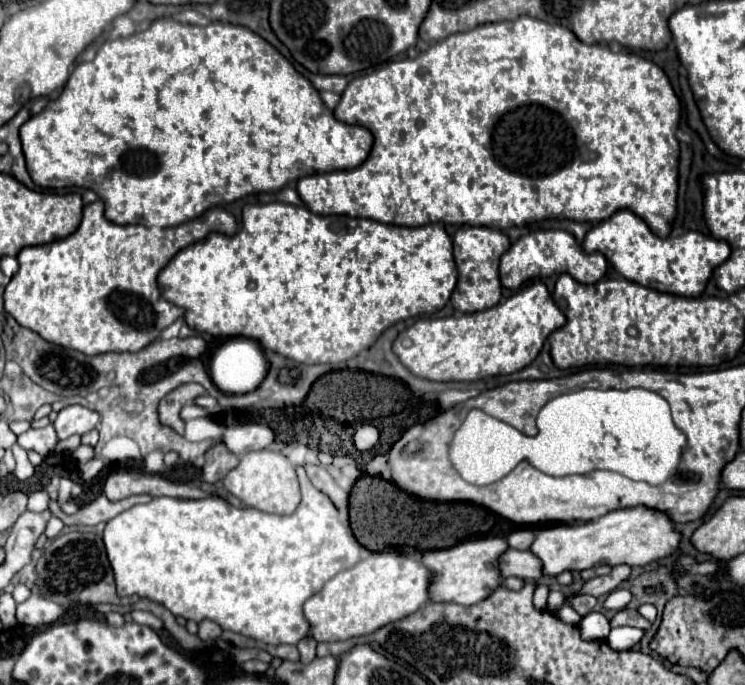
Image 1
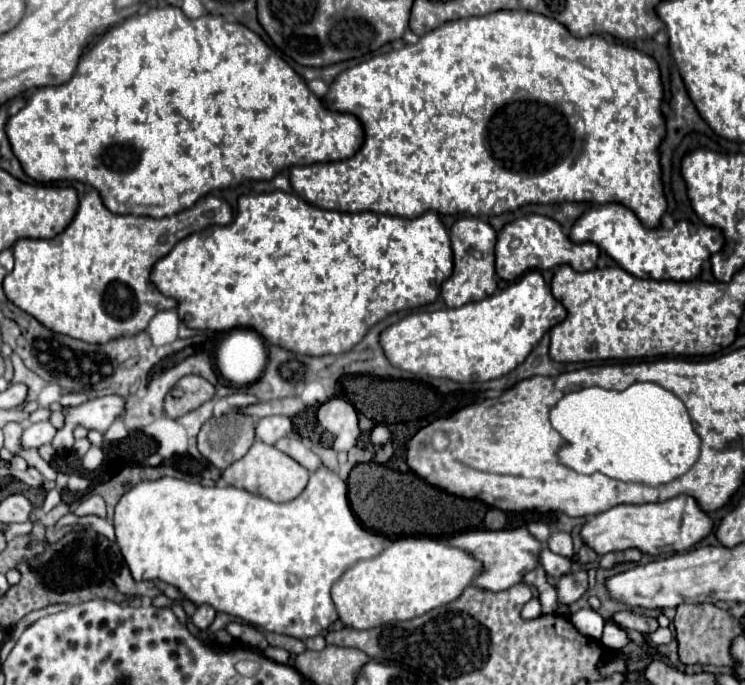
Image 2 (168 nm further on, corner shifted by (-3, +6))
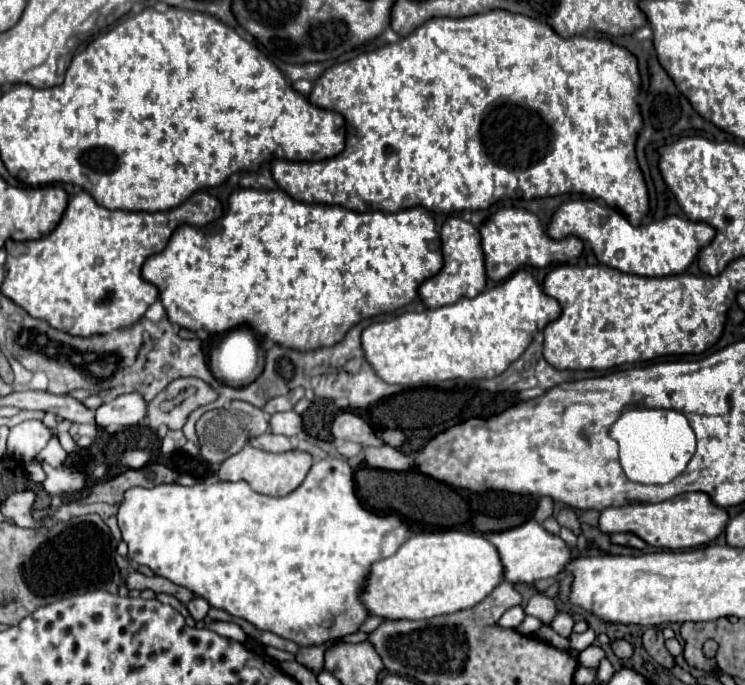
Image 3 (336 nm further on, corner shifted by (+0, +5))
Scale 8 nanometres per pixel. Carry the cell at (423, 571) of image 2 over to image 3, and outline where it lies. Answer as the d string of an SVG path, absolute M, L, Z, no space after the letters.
M463 531L421 533L409 537L395 555L371 565L361 603L369 615L387 621L429 619L477 605L503 581L497 549L481 535Z

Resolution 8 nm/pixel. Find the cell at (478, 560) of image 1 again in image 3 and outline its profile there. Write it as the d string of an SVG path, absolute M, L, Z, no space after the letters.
M529 521L515 529L499 531L499 533L485 533L485 539L493 543L501 555L501 563L505 567L505 581L509 583L535 583L539 579L555 577L563 571L567 561L571 559L571 549L561 541L561 537L547 533L539 523Z

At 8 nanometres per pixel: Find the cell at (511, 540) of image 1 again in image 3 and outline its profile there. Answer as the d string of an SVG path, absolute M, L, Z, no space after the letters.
M543 497L541 501L539 501L539 507L537 507L537 511L535 511L535 521L537 523L543 523L545 519L549 519L551 517L551 513L553 513L553 499L549 499L549 497Z

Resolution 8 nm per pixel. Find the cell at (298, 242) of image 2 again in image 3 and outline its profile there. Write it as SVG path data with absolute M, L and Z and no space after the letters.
M239 188L229 197L229 211L225 215L225 223L223 223L223 219L217 219L201 229L181 225L173 233L169 245L159 255L149 257L143 265L145 267L141 269L141 275L145 273L145 279L149 283L153 283L157 289L161 289L161 295L159 295L161 303L167 311L169 321L175 325L194 332L205 329L209 333L225 333L233 327L245 325L245 327L253 329L261 339L269 339L277 345L283 345L283 347L289 347L295 351L315 351L321 347L333 347L339 341L343 341L347 331L353 325L357 325L359 321L381 315L381 313L391 313L391 311L411 303L415 297L419 297L421 283L425 279L437 275L437 271L441 271L443 255L441 255L441 237L437 233L435 221L429 215L429 211L423 207L413 207L413 209L405 209L399 213L381 213L381 211L357 213L357 211L349 211L345 207L325 207L325 205L301 203L301 201L291 199L281 189Z

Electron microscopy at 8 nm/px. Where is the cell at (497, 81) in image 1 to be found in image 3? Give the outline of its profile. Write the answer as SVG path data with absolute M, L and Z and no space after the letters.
M503 9L461 19L435 17L417 27L403 41L385 45L381 49L363 53L345 63L333 65L315 81L315 87L311 91L313 105L339 111L347 121L347 147L341 155L315 163L295 163L277 159L271 163L271 171L279 187L285 193L289 193L295 201L341 205L351 211L395 213L421 205L433 213L451 215L459 211L489 209L493 203L505 199L539 199L563 193L581 193L591 199L603 199L609 207L617 207L617 211L621 211L633 225L637 225L649 211L649 193L635 155L635 143L639 131L643 129L643 119L637 103L639 89L641 89L641 75L637 67L637 57L629 53L625 47L611 43L609 39L587 39L583 35L563 39L547 23L541 23L525 15L509 13Z

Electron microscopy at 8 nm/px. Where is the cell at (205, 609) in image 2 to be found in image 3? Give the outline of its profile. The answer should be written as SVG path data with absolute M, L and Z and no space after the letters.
M195 597L195 599L191 599L187 603L187 609L189 609L189 613L191 613L191 617L195 621L203 621L205 615L207 615L207 611L209 611L209 603L205 599L201 599L201 597Z

